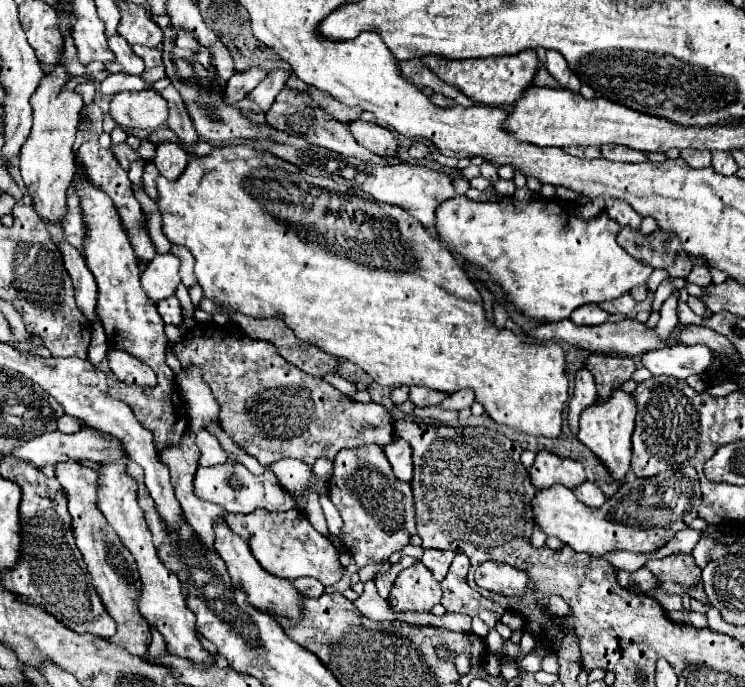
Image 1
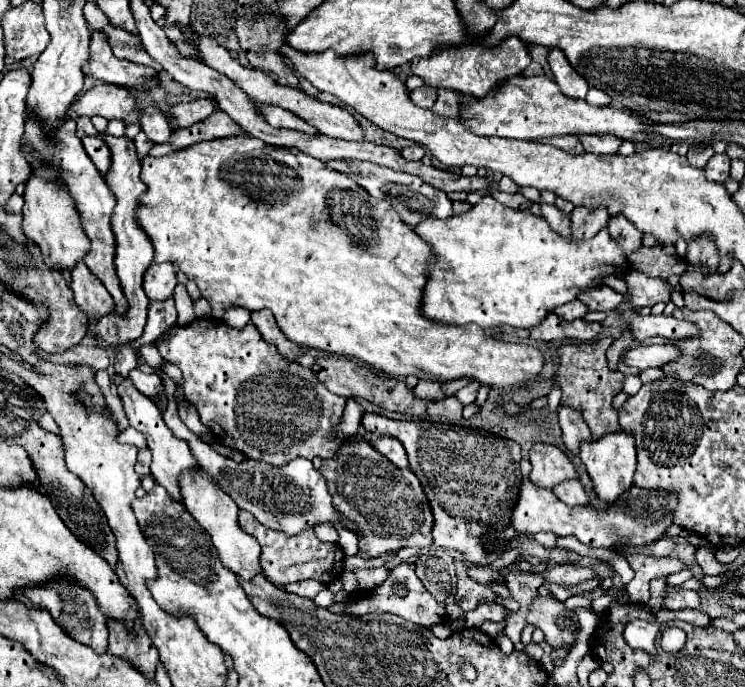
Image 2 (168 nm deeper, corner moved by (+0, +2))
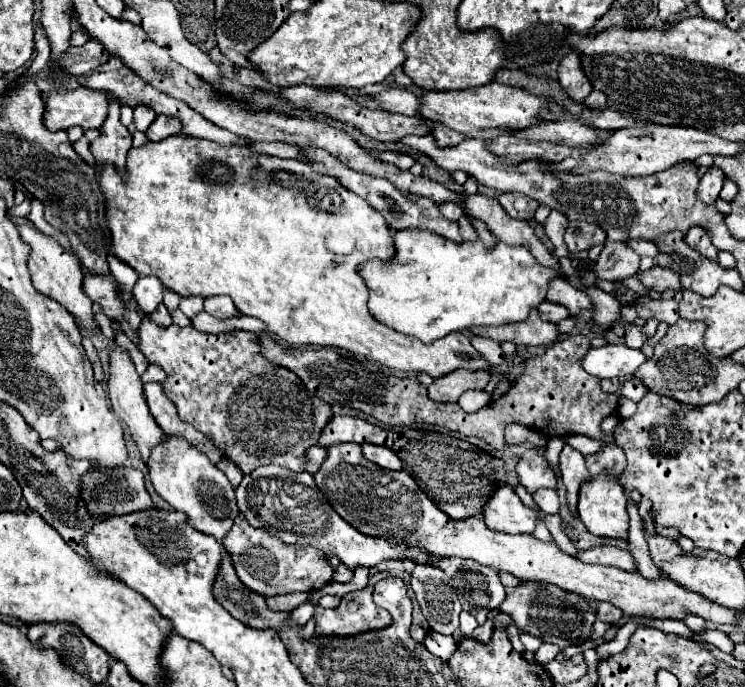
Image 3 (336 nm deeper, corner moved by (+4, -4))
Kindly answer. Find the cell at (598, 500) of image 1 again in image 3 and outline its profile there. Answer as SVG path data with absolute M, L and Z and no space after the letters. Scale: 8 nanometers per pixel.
M540 489L532 493L536 505L540 505L542 513L558 513L558 493L556 489Z

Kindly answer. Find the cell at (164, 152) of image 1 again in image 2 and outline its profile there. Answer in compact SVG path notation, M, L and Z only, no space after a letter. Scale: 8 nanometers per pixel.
M148 105L142 111L140 117L140 127L142 131L154 141L154 143L166 143L172 137L172 129L168 125L168 117L162 109L156 105Z

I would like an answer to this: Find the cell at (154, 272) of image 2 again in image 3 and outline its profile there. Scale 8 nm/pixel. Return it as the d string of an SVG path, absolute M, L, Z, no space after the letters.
M142 277L136 281L136 287L132 289L138 307L148 315L162 303L164 285L156 277Z

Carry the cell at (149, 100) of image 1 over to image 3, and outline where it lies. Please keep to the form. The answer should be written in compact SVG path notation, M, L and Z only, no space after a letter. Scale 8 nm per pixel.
M88 87L54 89L44 99L44 125L50 131L66 131L74 125L100 129L108 115L108 99L102 91Z

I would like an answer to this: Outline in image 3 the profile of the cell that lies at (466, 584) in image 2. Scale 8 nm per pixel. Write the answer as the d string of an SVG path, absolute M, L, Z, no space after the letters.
M464 611L464 613L460 615L460 629L462 629L462 633L468 637L476 627L478 627L476 619L474 619L470 613L466 613L466 611Z

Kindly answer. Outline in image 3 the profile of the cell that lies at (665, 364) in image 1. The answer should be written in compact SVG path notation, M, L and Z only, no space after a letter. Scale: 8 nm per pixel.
M604 345L604 347L592 347L582 357L582 367L590 375L598 379L628 379L646 357L638 349L630 349L626 345Z

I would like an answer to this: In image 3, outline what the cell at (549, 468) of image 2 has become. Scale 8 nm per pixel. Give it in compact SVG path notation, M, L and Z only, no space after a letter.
M526 451L518 465L516 465L516 473L518 473L518 481L522 487L526 487L528 493L534 493L536 489L542 487L550 487L556 489L556 475L550 469L548 461L538 455L536 451Z

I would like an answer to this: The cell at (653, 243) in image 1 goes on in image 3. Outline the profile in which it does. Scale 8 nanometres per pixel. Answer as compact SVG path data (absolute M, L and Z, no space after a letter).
M652 267L644 273L638 273L638 279L644 287L648 287L650 291L656 291L656 293L664 293L666 289L672 289L672 291L682 291L682 285L680 285L680 277L670 271L670 269L664 269L664 267Z

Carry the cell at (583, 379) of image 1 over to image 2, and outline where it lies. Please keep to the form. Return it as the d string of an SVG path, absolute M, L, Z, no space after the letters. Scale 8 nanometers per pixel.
M560 409L562 439L572 453L578 453L580 441L590 441L590 429L578 409Z

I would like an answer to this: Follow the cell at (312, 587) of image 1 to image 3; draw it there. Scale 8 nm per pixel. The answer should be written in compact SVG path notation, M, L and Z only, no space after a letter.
M290 593L290 595L276 595L276 597L268 597L266 605L272 611L292 611L298 605L302 605L306 601L308 593Z

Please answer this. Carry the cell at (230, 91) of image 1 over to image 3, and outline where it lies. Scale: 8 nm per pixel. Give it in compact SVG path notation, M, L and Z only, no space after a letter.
M158 115L158 119L152 123L152 127L148 127L146 135L150 141L162 141L170 135L180 135L180 121L174 117L166 117L166 115Z

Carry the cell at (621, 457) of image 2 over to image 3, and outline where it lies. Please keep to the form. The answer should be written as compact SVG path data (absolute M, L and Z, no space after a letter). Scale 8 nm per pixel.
M602 473L580 489L578 515L586 529L604 539L628 539L626 495L618 479Z

